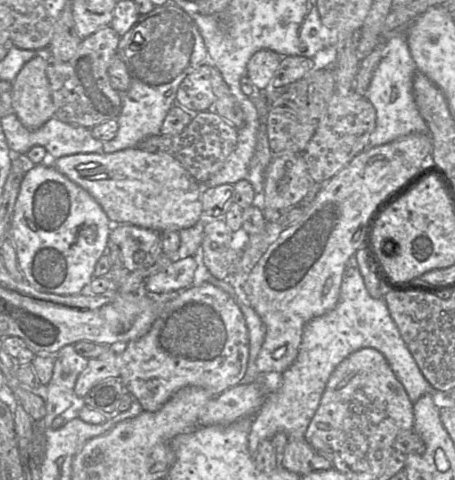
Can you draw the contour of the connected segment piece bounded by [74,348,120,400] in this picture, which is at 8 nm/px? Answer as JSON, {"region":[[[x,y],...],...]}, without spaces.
{"region":[[[110,348],[97,358],[89,359],[87,367],[75,382],[74,393],[78,400],[82,400],[97,384],[109,378],[119,378],[120,370],[117,366],[119,350],[120,348]]]}

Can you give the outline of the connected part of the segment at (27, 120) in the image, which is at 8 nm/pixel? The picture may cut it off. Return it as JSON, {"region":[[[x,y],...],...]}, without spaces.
{"region":[[[44,54],[27,62],[12,82],[12,108],[21,123],[31,130],[54,116]]]}

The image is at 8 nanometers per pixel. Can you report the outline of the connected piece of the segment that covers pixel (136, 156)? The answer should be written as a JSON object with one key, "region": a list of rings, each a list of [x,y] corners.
{"region":[[[127,148],[114,153],[81,153],[60,157],[53,167],[85,189],[102,207],[111,223],[132,224],[162,231],[180,231],[193,226],[202,215],[202,187],[187,170],[167,153]]]}

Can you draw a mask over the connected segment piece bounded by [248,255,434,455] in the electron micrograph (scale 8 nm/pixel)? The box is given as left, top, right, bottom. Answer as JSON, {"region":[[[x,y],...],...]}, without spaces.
{"region":[[[354,255],[346,264],[337,305],[331,311],[310,320],[306,324],[295,361],[278,376],[278,387],[267,392],[262,406],[254,415],[251,431],[248,436],[248,449],[250,453],[255,455],[259,445],[264,440],[271,439],[277,432],[284,432],[289,439],[304,438],[306,429],[320,405],[331,374],[346,357],[362,348],[374,348],[384,355],[395,376],[404,386],[413,405],[424,394],[434,393],[432,386],[422,374],[414,357],[402,339],[385,300],[383,298],[374,298],[369,294],[360,272],[358,261]]]}

